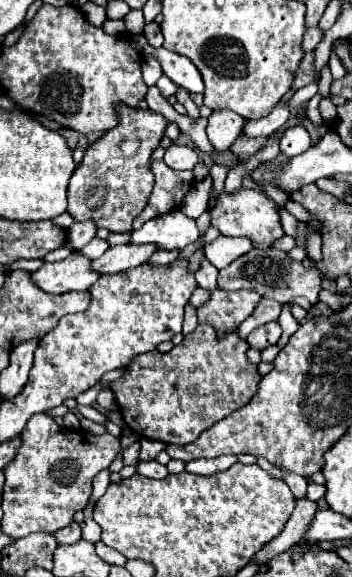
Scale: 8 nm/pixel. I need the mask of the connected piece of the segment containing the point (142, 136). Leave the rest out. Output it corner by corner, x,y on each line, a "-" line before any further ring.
121,107
119,111
119,125
85,151
83,161
75,169
67,189
67,213
75,221
97,221
97,227
105,227
111,233
131,233
131,223
145,207
153,189
149,157
165,135
167,119
151,109

